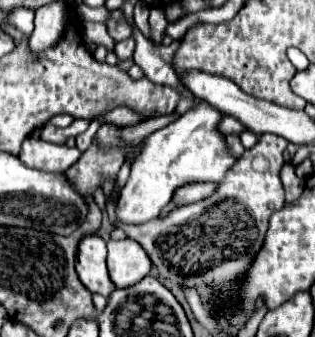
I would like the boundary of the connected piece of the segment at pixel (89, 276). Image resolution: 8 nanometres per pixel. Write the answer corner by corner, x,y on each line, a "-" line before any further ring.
86,235
80,239
76,251
76,273
92,293
108,297
110,289
116,289
106,273
106,243
102,237

